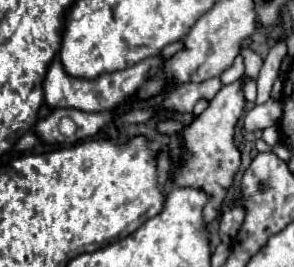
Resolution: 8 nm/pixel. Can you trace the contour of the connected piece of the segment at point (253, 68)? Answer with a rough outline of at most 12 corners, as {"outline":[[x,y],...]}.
{"outline":[[250,48],[242,50],[246,74],[258,78],[262,58]]}

